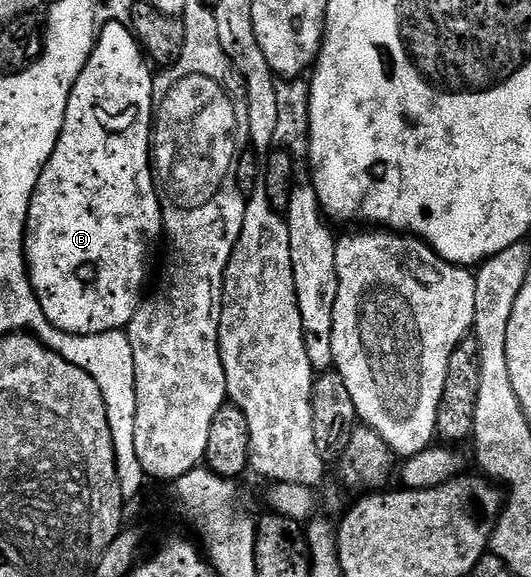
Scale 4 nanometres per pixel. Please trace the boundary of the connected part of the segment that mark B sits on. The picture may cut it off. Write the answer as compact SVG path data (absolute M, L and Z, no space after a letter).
M103 24L97 33L94 49L80 74L76 86L68 98L68 110L56 150L40 174L40 182L32 194L26 219L26 269L30 272L30 285L52 326L77 336L95 336L101 332L116 332L125 329L136 314L143 295L142 283L146 280L146 255L150 252L150 243L163 235L162 207L158 201L158 191L154 188L154 170L152 167L152 121L154 111L155 73L150 73L151 65L142 51L133 31L124 24Z

